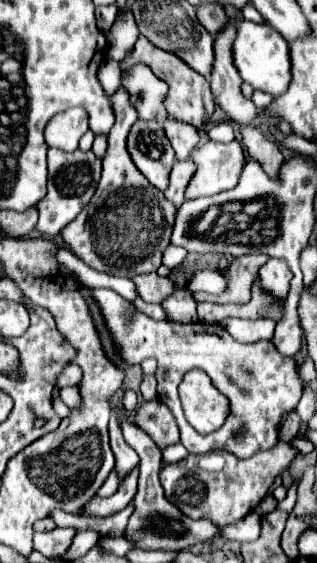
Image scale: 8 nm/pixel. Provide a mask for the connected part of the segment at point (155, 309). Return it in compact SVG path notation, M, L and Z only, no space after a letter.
M139 296L135 299L136 307L142 311L142 313L148 313L148 317L158 317L158 319L168 319L162 311L161 304L147 303L144 302Z

